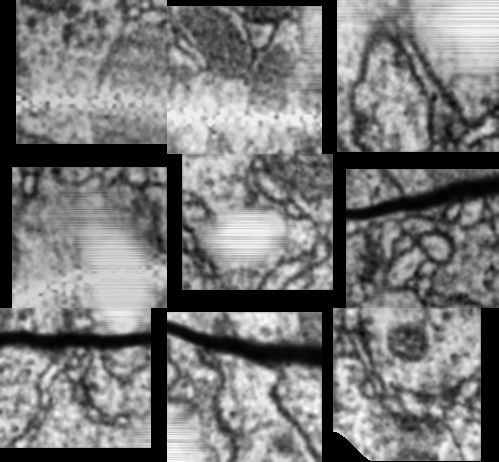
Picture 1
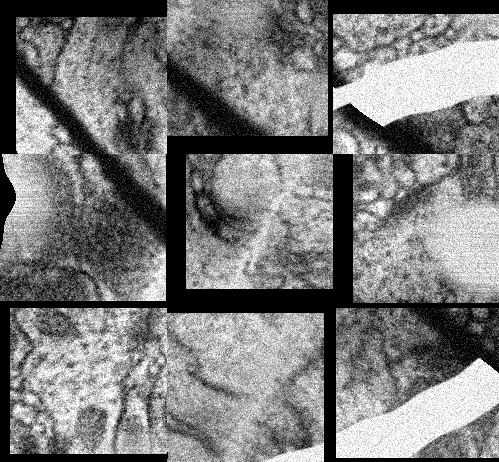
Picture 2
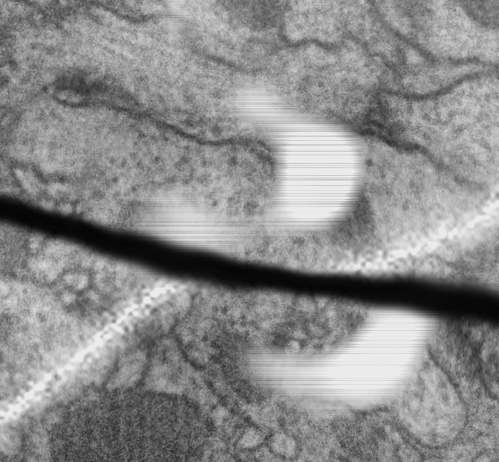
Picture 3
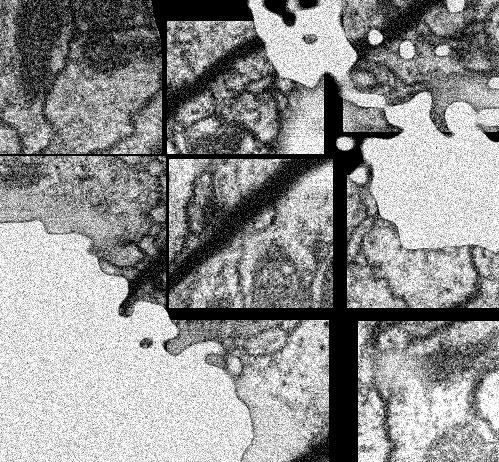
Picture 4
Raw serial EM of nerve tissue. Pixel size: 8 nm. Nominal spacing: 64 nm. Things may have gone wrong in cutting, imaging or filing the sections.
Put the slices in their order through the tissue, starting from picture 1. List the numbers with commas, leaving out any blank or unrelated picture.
1, 3, 4, 2

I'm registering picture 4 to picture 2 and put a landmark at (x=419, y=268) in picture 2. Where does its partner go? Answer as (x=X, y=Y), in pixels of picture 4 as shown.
(x=82, y=203)

